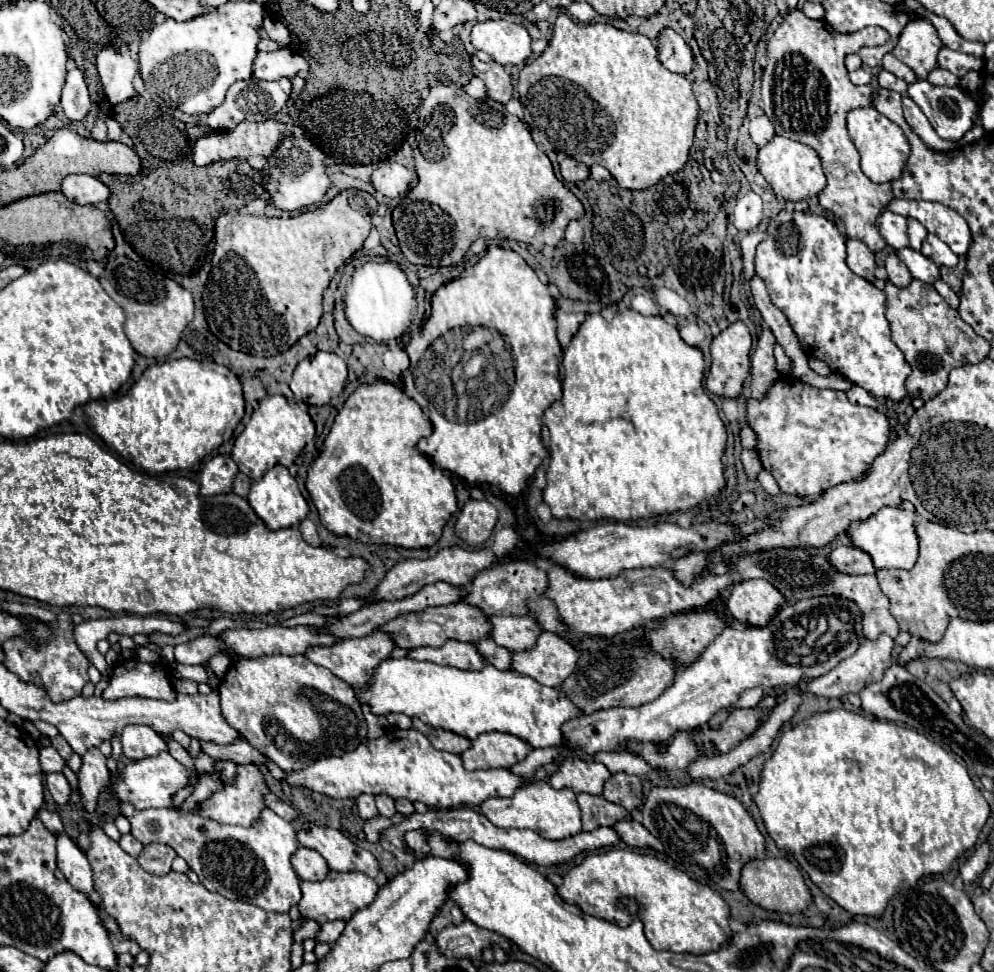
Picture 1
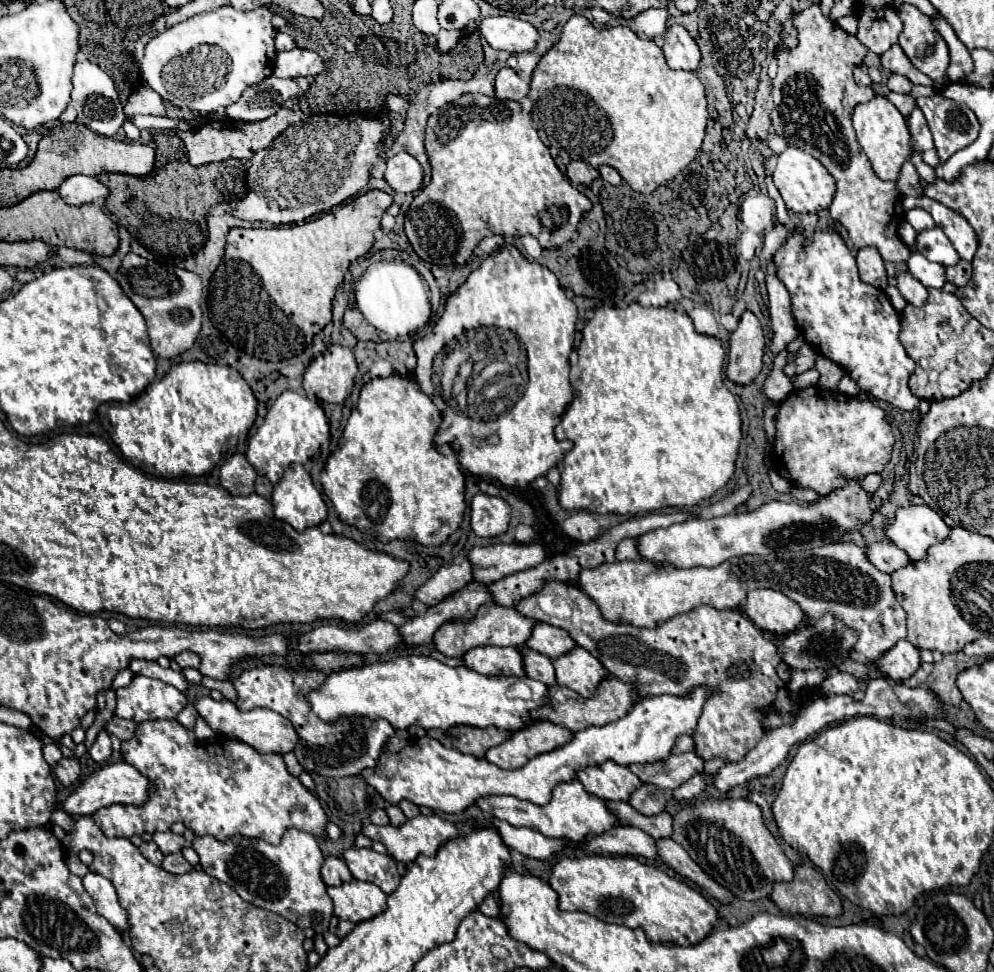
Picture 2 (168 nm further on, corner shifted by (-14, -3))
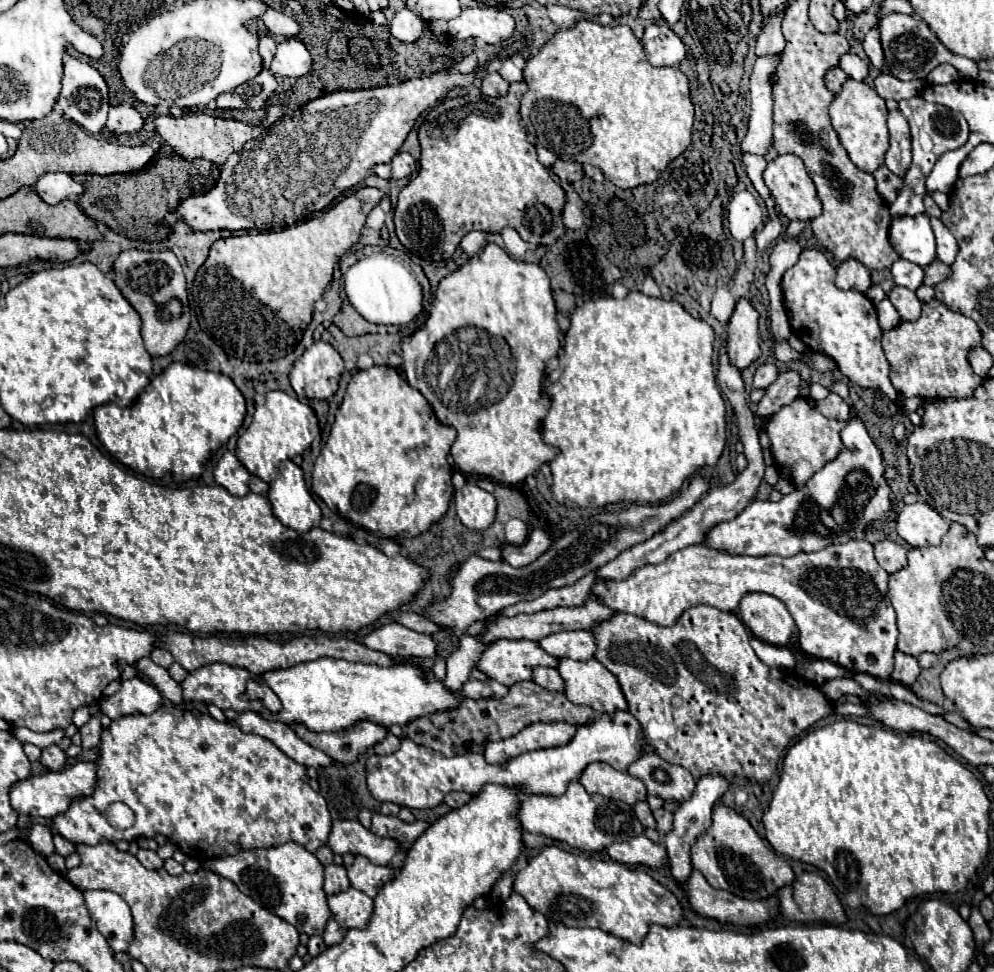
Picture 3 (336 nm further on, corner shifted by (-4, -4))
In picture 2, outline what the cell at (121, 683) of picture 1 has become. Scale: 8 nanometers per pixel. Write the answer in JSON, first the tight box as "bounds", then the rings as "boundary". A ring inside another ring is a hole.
{"bounds":[116,675,188,723],"boundary":[[[134,675],[128,687],[116,691],[116,699],[116,715],[138,723],[148,719],[176,719],[188,705],[182,691],[146,675]]]}

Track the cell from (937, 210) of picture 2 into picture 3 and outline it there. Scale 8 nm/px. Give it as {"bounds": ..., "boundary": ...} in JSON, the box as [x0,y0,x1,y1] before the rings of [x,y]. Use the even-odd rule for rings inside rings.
{"bounds":[930,218,958,264],"boundary":[[[930,218],[930,224],[932,224],[934,236],[936,236],[936,258],[944,264],[952,264],[956,254],[958,254],[956,238],[938,218]]]}

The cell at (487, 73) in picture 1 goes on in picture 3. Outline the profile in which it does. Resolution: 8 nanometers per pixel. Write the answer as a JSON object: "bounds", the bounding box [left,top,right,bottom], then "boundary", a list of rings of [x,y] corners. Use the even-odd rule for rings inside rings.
{"bounds":[480,72,508,96],"boundary":[[[488,72],[482,80],[480,92],[486,96],[504,96],[508,92],[508,82],[498,72]]]}

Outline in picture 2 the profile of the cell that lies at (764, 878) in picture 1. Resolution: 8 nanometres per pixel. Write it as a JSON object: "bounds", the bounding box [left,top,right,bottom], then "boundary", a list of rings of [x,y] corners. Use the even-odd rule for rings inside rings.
{"bounds":[770,865,842,917],"boundary":[[[808,865],[796,867],[792,881],[774,883],[770,899],[780,911],[792,915],[838,917],[842,913],[838,895],[828,887],[824,877]]]}

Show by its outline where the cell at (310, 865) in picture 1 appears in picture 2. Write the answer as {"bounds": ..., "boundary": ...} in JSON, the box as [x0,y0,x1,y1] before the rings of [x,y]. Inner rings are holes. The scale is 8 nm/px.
{"bounds":[322,857,352,885],"boundary":[[[326,857],[322,865],[322,881],[326,885],[342,885],[352,881],[352,875],[340,857]]]}

